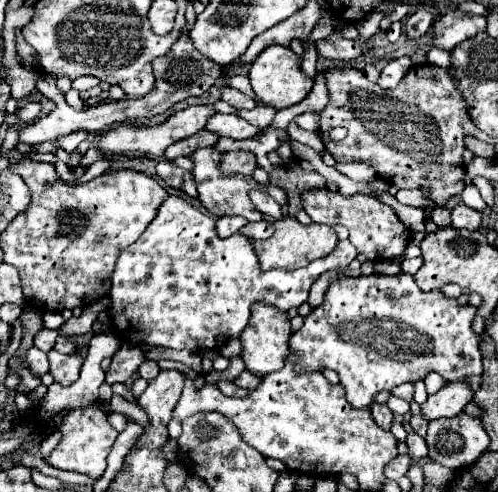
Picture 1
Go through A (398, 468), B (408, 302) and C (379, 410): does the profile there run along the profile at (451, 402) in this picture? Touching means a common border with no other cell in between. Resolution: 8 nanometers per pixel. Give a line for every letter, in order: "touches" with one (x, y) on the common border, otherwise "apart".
A: apart
B: touches (464, 381)
C: apart

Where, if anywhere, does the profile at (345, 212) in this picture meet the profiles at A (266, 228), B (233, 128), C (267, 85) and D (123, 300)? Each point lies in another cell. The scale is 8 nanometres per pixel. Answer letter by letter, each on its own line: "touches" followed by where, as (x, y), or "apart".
A: apart
B: apart
C: apart
D: touches (353, 245)

